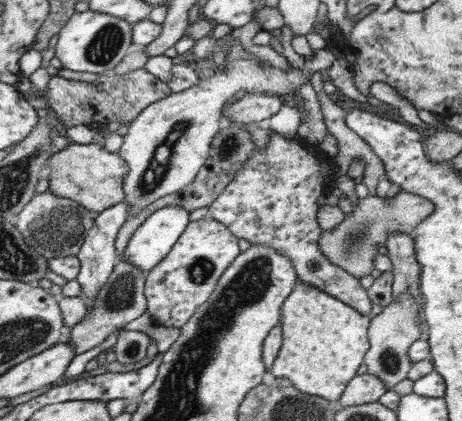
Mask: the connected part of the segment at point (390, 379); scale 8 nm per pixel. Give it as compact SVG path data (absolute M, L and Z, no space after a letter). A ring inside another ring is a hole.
M400 294L400 298L391 299L387 305L382 307L382 310L378 314L369 317L370 322L367 326L369 347L365 352L363 363L366 365L366 373L380 379L387 386L387 390L392 390L392 387L397 382L405 378L411 365L407 350L414 341L425 336L423 317L422 314L419 313L419 310L421 310L419 304L414 299L410 298L410 294Z

